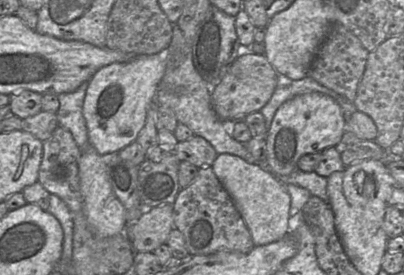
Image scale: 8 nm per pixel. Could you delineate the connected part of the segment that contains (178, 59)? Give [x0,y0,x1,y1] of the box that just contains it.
[156,24,273,173]

